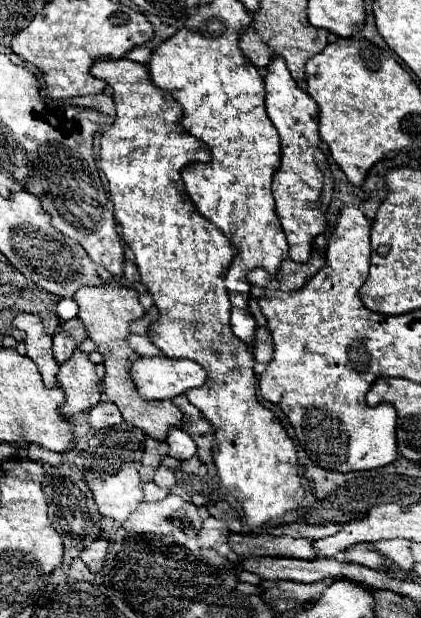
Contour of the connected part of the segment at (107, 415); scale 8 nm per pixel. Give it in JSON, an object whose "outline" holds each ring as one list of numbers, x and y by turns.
{"outline":[[102,401,102,403,98,403,96,407,90,409,88,419,90,419,92,429,106,429,106,427,112,427,112,425,120,423,122,415,120,415,120,411,114,403]]}

